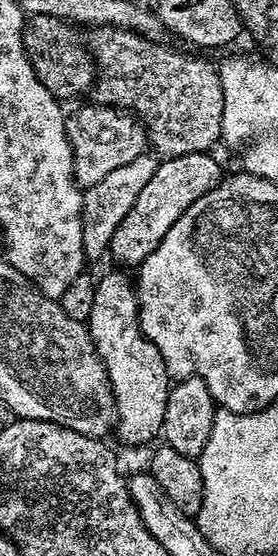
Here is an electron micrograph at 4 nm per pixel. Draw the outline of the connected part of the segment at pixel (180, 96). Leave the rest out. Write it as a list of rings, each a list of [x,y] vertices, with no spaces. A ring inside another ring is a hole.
[[[126,28],[91,29],[92,37],[87,37],[86,47],[96,61],[96,83],[90,89],[95,103],[127,110],[139,118],[147,133],[151,151],[160,158],[185,156],[195,152],[208,152],[222,136],[222,82],[217,65],[203,60],[200,56],[183,56],[164,44],[155,44],[155,39],[130,32]]]

